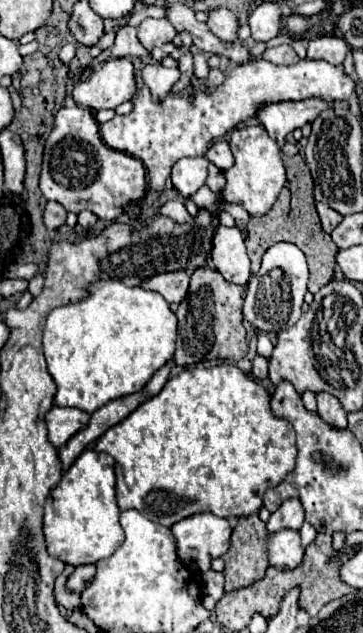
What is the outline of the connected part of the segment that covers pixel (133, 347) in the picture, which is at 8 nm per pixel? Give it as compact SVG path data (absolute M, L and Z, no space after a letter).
M104 279L92 281L88 285L88 297L86 299L76 301L76 303L68 303L68 305L62 305L62 307L56 307L48 315L48 323L46 323L46 329L44 329L44 353L46 353L50 375L54 377L56 387L58 387L58 391L54 395L54 403L60 405L60 407L76 407L80 411L94 413L96 409L100 409L102 405L106 405L112 399L118 399L118 397L124 397L124 395L130 395L130 393L136 393L136 391L144 389L144 385L150 381L150 377L172 359L174 347L176 347L176 315L170 311L166 299L160 293L148 291L148 289L140 289L140 287L126 287L124 283L114 281L114 279L110 279L110 281L104 281Z

